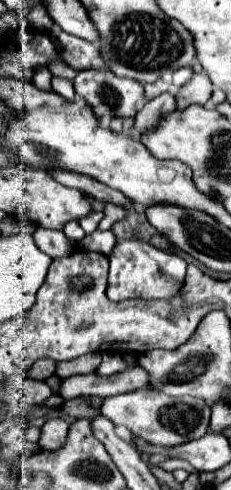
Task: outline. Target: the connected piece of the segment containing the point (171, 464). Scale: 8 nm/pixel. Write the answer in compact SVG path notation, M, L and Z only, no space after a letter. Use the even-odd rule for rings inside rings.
M169 459L165 463L159 464L159 466L169 472L174 471L175 469L184 469L189 474L199 474L197 470L195 470L189 462L182 459Z

